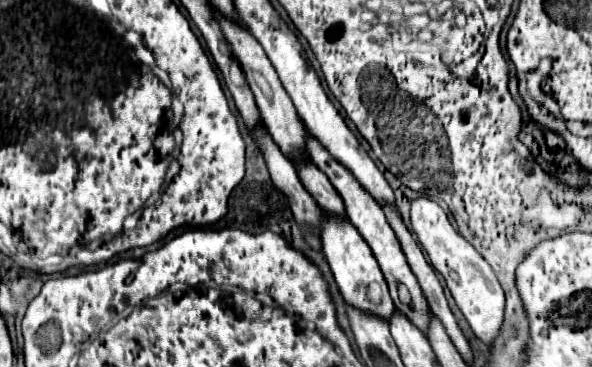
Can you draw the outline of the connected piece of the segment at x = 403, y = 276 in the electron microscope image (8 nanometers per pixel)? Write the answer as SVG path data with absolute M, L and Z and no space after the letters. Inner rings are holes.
M308 133L310 137L310 143L308 143L308 155L312 159L312 163L332 181L332 187L340 193L342 201L344 201L344 211L346 211L346 217L350 219L350 223L358 229L358 233L364 237L364 241L370 245L380 269L382 269L382 275L388 283L388 289L390 289L390 297L394 301L394 305L420 329L424 331L426 329L426 323L428 323L428 317L426 317L426 309L428 309L428 303L424 299L424 293L420 291L420 285L414 277L414 273L410 271L406 259L404 259L404 253L400 249L400 243L394 235L394 231L390 229L380 205L374 201L374 197L356 181L356 177L352 177L352 173L348 173L348 169L344 169L344 165L340 165L326 149L320 141L316 141L316 137L312 137L312 133ZM404 293L408 297L408 301L404 301Z

